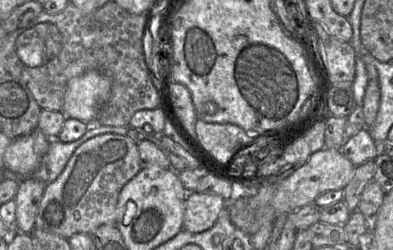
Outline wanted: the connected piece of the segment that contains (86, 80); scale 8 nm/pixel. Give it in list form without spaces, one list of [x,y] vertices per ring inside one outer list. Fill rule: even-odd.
[[[97,70],[70,79],[66,85],[62,113],[84,123],[95,122],[110,96],[112,78]]]

